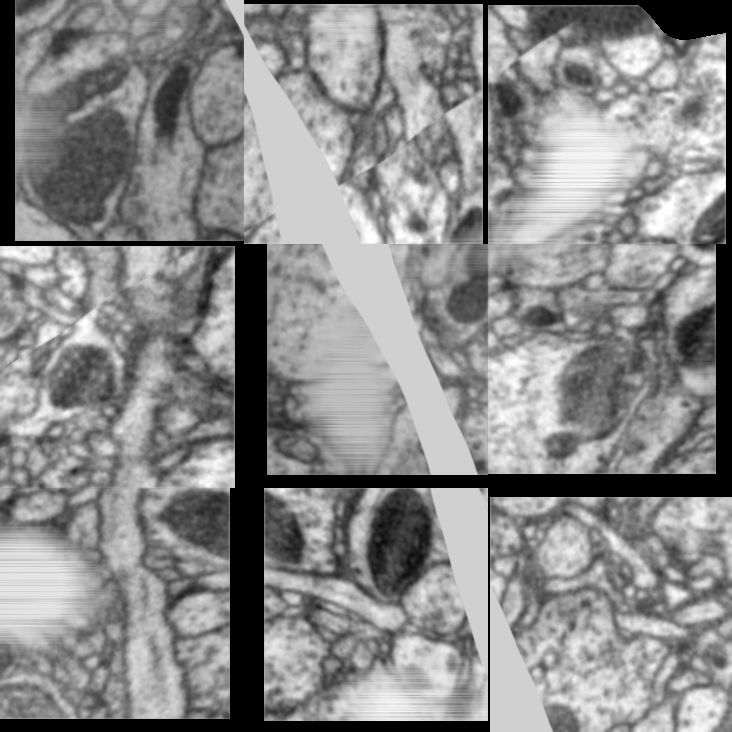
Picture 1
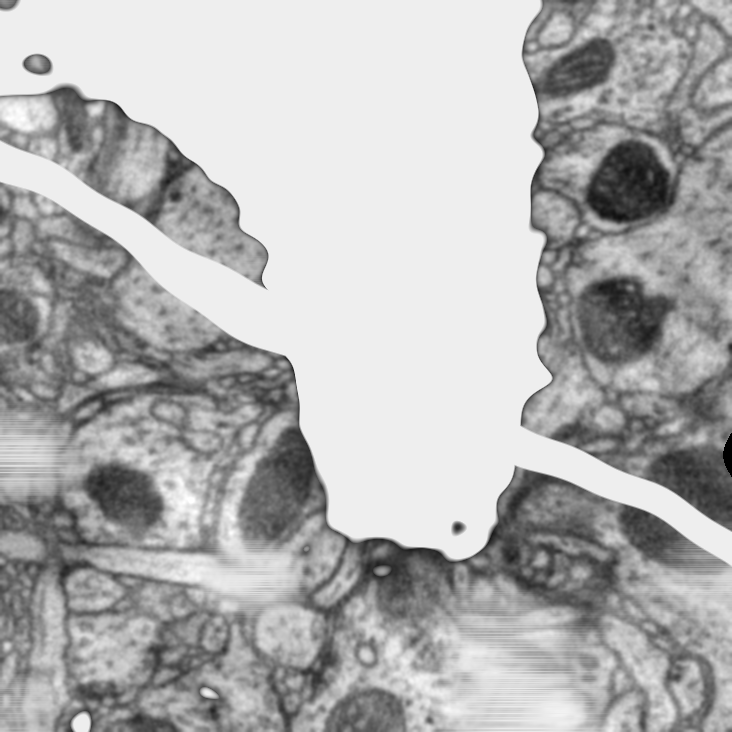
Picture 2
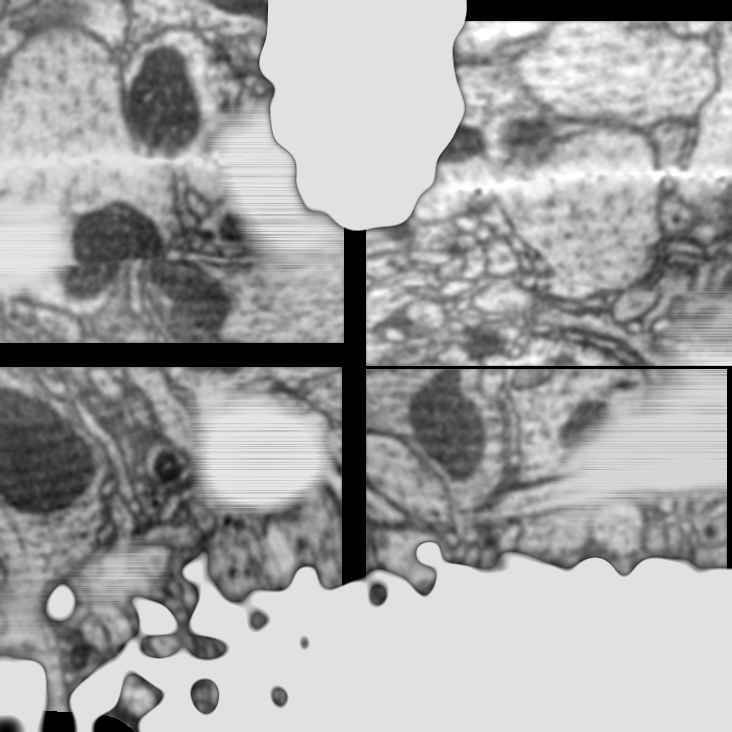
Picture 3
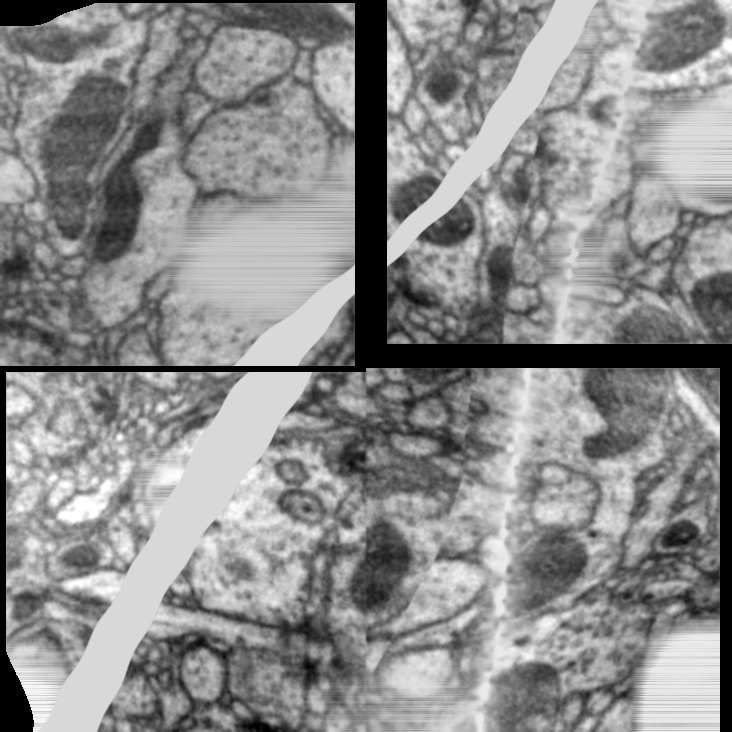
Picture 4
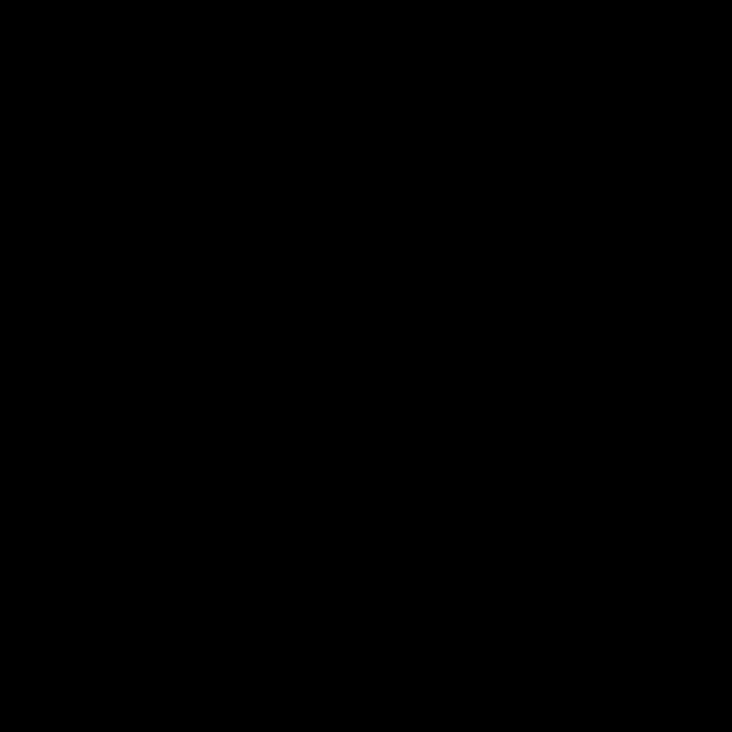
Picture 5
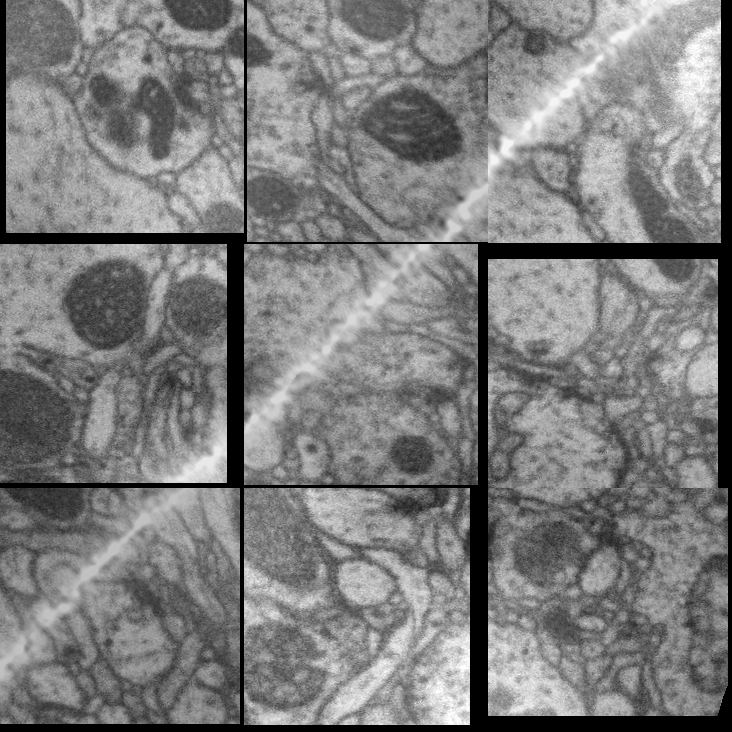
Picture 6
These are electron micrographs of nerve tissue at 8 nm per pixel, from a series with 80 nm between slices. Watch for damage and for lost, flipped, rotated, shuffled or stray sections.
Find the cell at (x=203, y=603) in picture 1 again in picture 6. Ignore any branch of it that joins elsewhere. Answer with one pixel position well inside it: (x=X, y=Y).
(x=601, y=567)

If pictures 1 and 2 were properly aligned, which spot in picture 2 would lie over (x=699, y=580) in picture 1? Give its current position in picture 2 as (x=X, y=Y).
(x=565, y=581)

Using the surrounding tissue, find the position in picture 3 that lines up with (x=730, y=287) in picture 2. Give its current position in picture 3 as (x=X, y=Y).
(x=22, y=191)

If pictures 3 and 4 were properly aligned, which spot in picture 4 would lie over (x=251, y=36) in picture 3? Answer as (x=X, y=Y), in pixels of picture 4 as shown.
(x=646, y=87)

